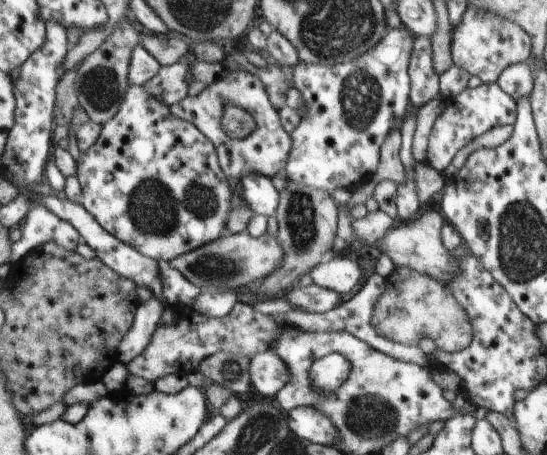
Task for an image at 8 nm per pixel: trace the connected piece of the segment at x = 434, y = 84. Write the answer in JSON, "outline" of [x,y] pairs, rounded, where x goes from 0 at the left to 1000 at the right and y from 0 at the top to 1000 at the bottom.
{"outline":[[[755,77],[755,97],[746,134],[750,163],[750,237],[768,237],[801,207],[801,167],[786,136],[786,88],[777,79]]]}

